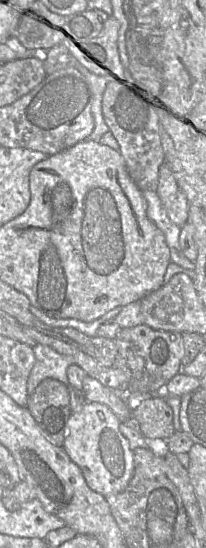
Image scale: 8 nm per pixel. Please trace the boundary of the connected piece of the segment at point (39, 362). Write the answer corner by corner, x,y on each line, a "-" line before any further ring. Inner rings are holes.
40,343
35,344
32,348
35,355
35,363
27,381
28,396
46,378
57,379
65,385
69,385
67,368
74,364
73,357
60,354
53,348

